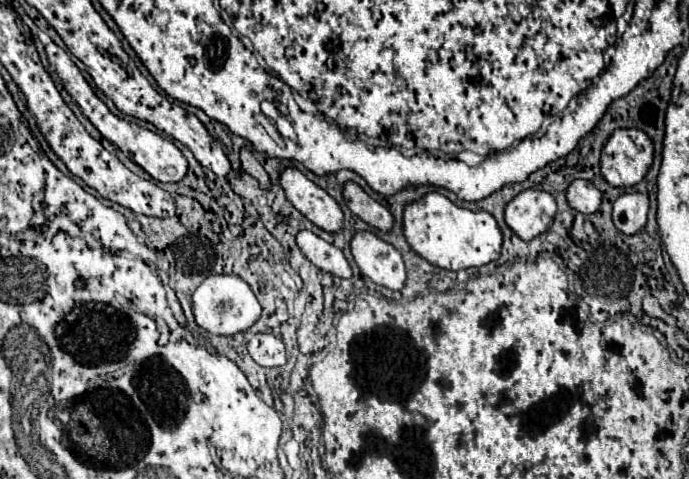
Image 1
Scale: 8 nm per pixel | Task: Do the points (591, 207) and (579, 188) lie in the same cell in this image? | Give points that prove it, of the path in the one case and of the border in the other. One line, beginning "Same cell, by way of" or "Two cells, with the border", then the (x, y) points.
Same cell, by way of (589, 198)

